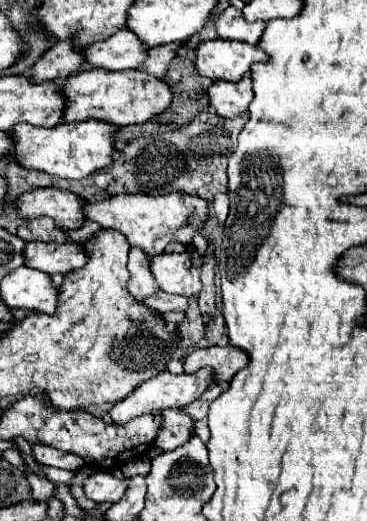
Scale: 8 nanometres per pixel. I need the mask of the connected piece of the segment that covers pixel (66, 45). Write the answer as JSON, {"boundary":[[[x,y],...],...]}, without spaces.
{"boundary":[[[55,42],[43,56],[31,66],[27,78],[35,84],[47,80],[65,80],[67,76],[79,72],[83,60],[79,60],[79,52],[71,46],[71,42]]]}

